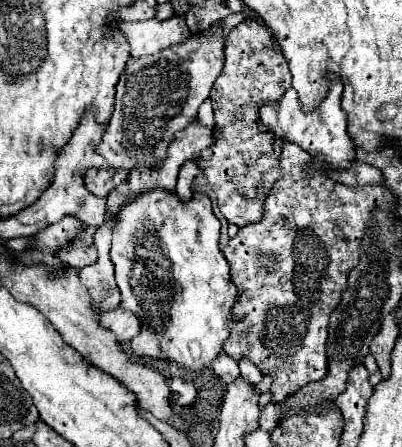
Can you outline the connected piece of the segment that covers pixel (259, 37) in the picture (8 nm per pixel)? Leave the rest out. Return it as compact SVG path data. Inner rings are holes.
M255 19L232 29L226 45L226 63L212 87L212 105L216 115L216 141L200 153L200 169L206 175L218 199L220 213L234 225L244 227L262 219L264 199L280 181L280 147L270 133L258 129L258 111L264 101L274 103L290 87L288 63L274 47L270 31Z

